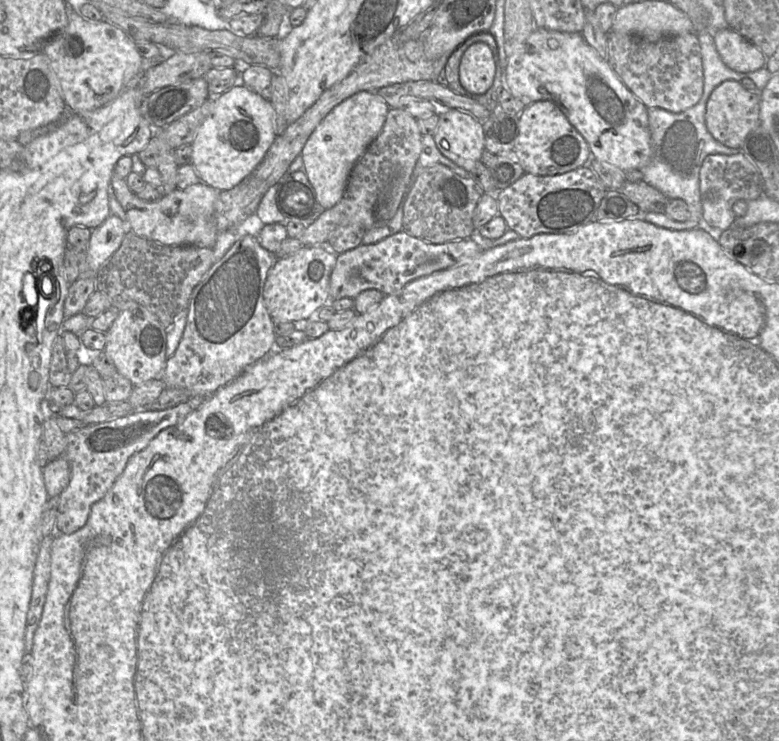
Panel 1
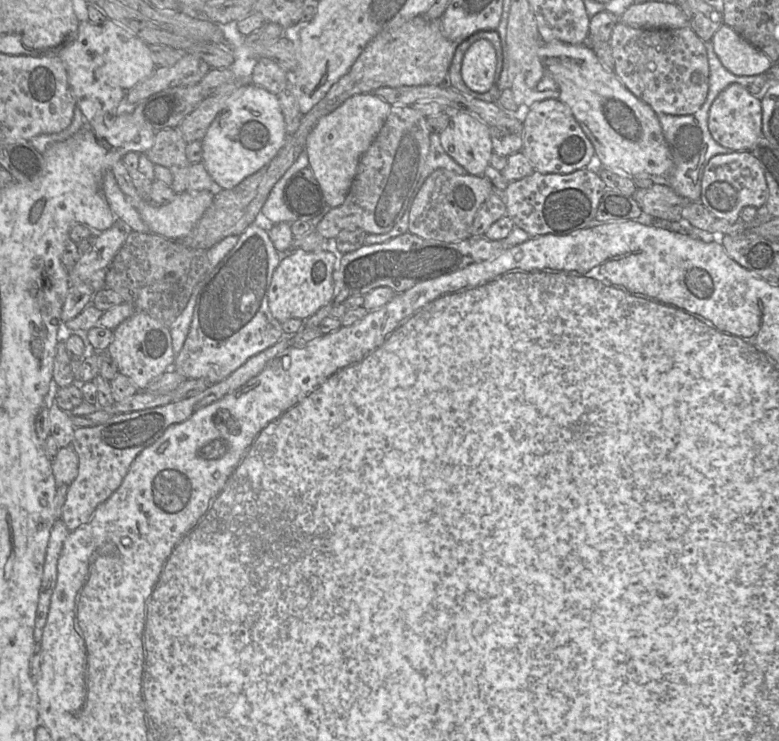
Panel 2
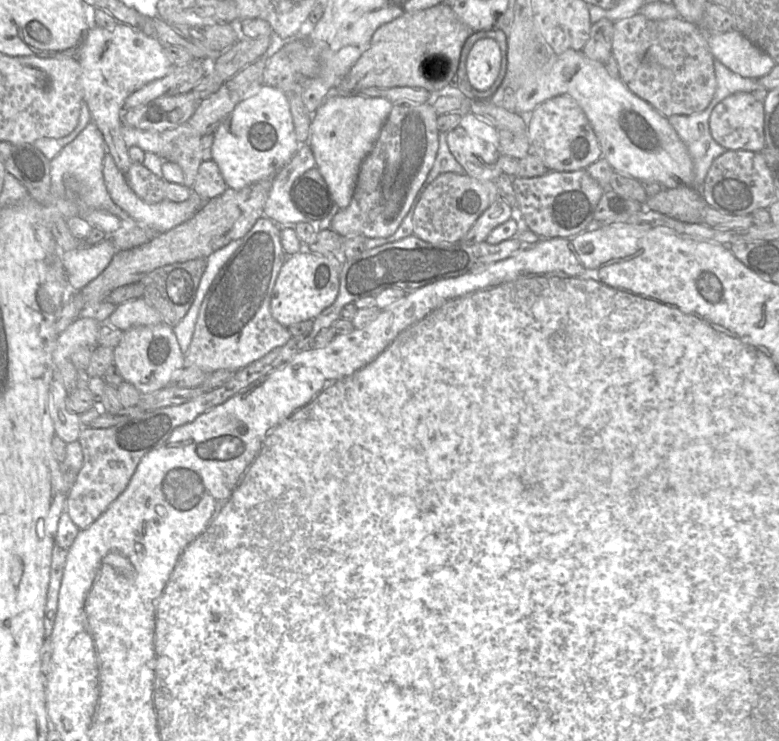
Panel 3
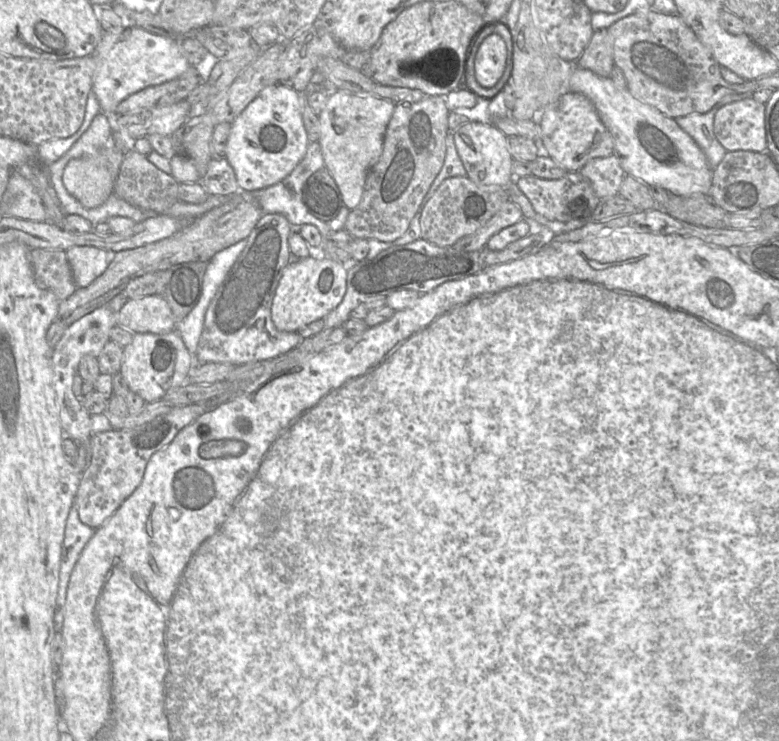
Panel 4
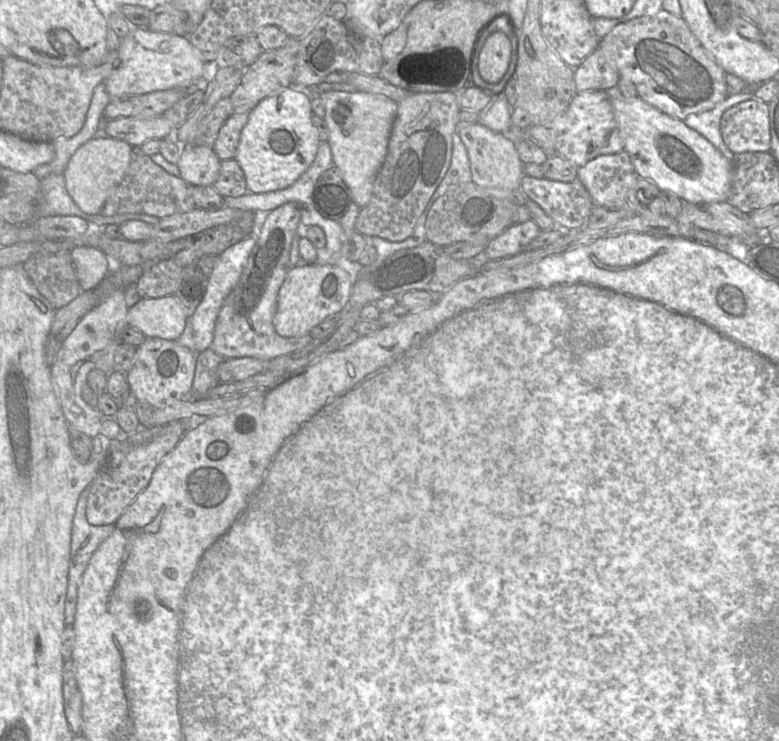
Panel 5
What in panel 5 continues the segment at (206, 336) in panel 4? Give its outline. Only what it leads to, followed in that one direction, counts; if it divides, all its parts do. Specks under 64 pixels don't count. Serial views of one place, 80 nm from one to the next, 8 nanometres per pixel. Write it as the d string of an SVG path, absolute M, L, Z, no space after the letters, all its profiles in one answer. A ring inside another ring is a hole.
M289 202L270 212L252 212L254 220L250 235L253 235L255 245L239 281L223 302L216 320L213 341L209 346L224 359L253 357L271 360L294 353L313 340L309 334L280 336L273 326L279 290L290 268L292 240L297 233L302 233L300 210L296 204Z

